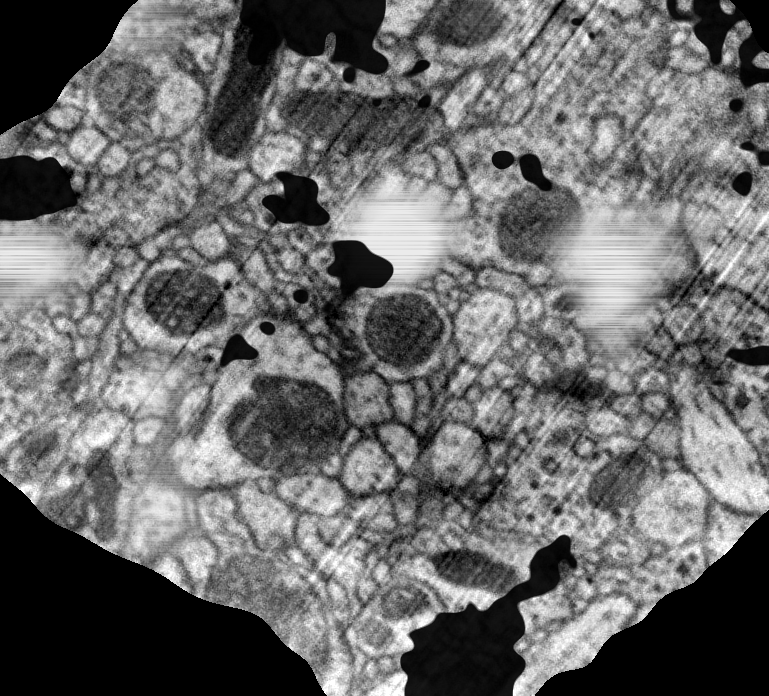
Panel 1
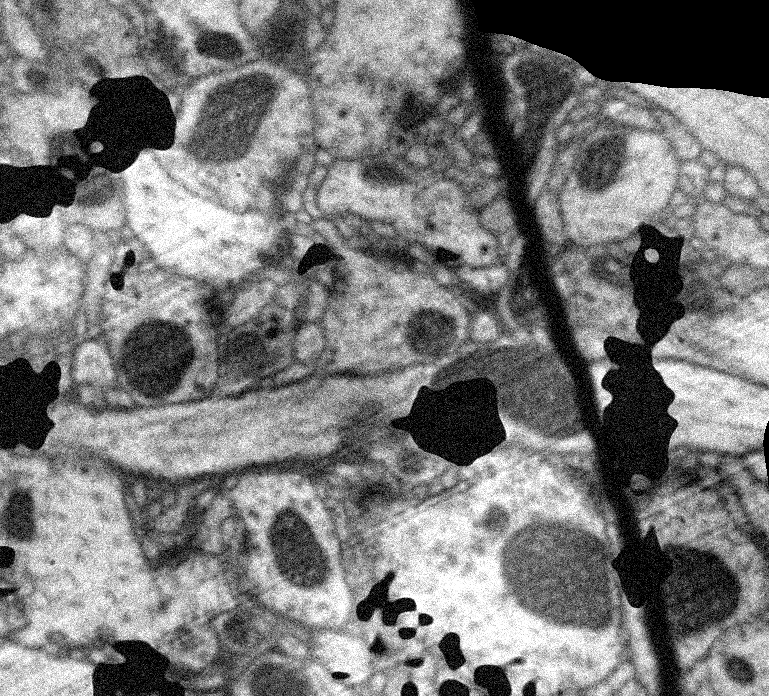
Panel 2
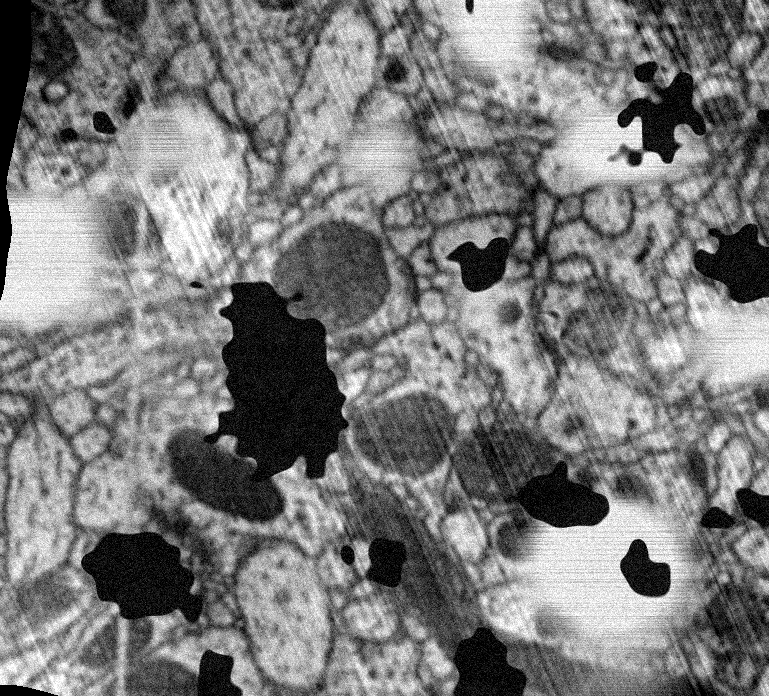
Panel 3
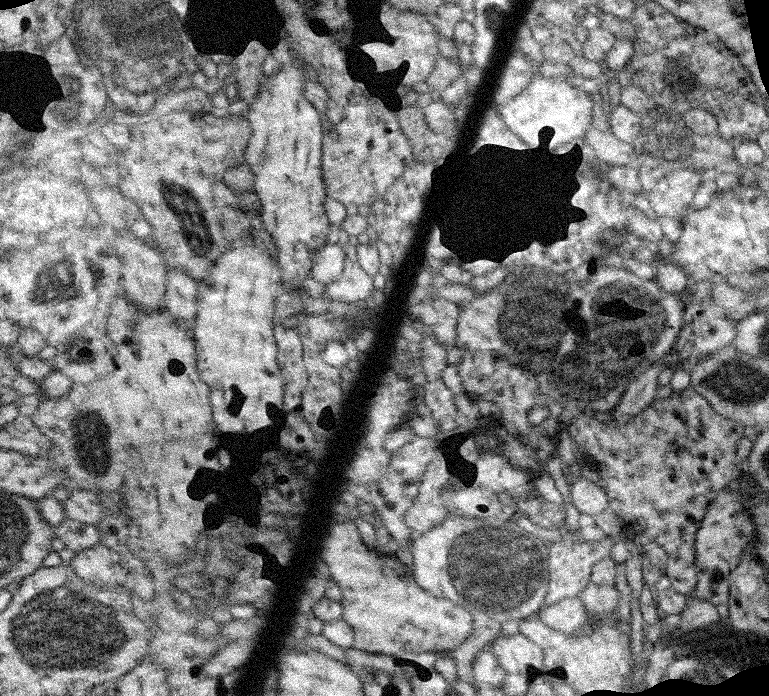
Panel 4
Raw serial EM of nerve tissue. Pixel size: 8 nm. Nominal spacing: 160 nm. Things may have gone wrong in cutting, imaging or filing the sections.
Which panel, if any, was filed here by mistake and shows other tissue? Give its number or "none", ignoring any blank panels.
2

